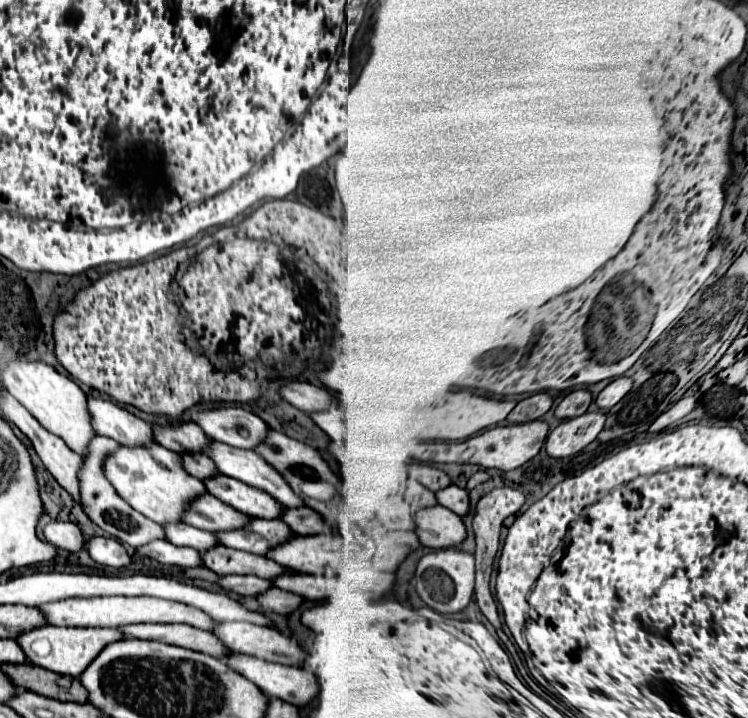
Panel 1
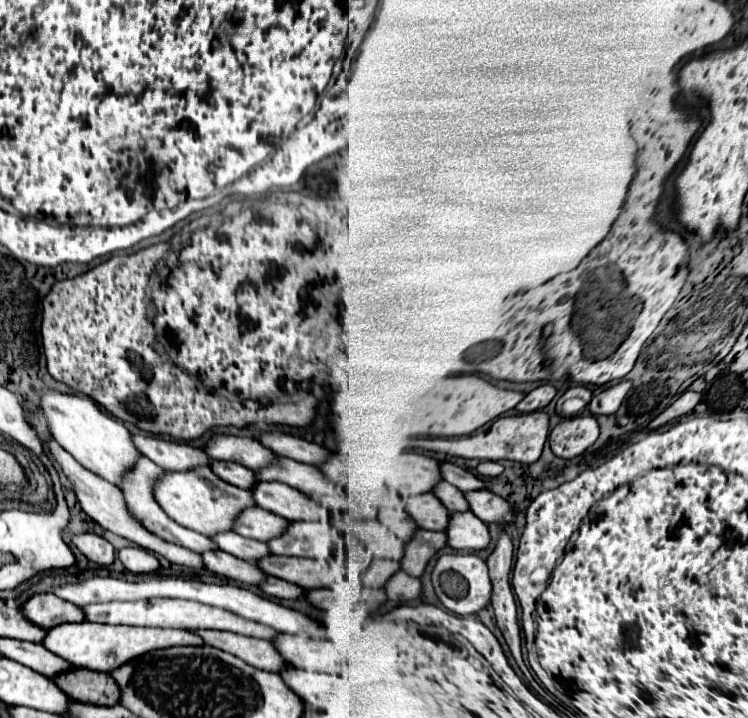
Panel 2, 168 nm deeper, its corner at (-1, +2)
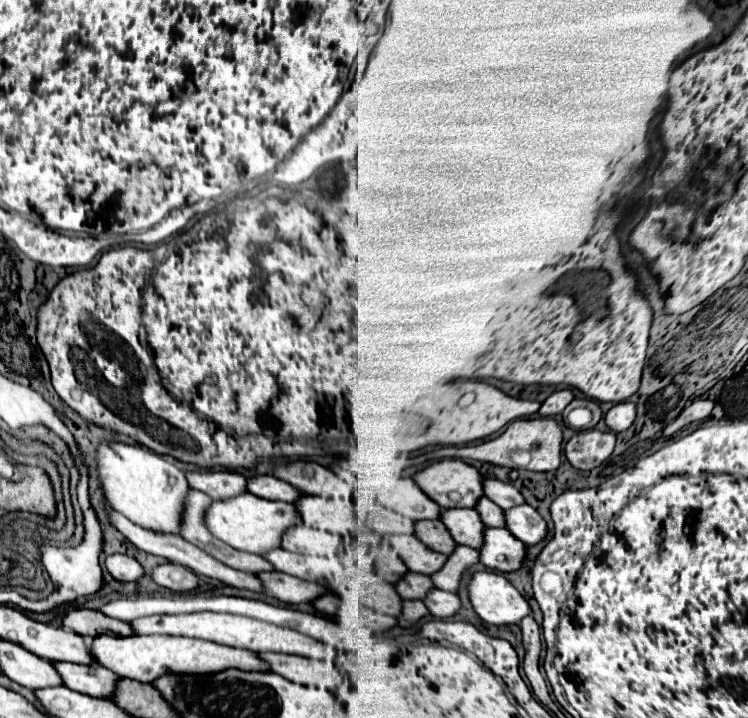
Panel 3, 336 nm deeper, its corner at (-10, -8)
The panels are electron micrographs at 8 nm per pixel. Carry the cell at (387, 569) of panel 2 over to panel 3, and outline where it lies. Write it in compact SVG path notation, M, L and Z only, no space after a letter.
M406 572L396 584L394 584L398 596L404 600L420 600L424 598L424 592L432 588L432 582L426 574L416 574L416 572Z

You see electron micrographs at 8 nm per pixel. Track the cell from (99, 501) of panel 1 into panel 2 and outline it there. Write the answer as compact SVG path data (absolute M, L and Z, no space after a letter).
M141 457L135 465L135 468L125 474L123 482L121 486L119 486L120 491L122 491L121 493L125 496L125 502L129 504L129 508L141 518L141 522L143 522L143 526L147 526L147 530L151 530L153 534L157 532L157 536L161 536L163 540L169 540L169 542L173 542L173 544L191 548L191 550L195 550L195 552L219 550L219 548L215 548L215 544L211 544L211 538L207 538L207 536L203 536L203 534L197 534L195 530L187 530L187 528L183 528L181 524L175 524L167 514L163 514L163 510L159 508L159 502L155 500L155 486L157 486L157 482L159 482L165 474L167 474L167 470L155 466L147 457Z

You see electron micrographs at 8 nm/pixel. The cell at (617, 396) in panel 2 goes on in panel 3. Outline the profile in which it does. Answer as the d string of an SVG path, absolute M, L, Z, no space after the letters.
M626 400L626 402L612 406L608 414L604 416L604 422L612 432L624 432L626 428L632 426L634 418L636 418L636 406Z

